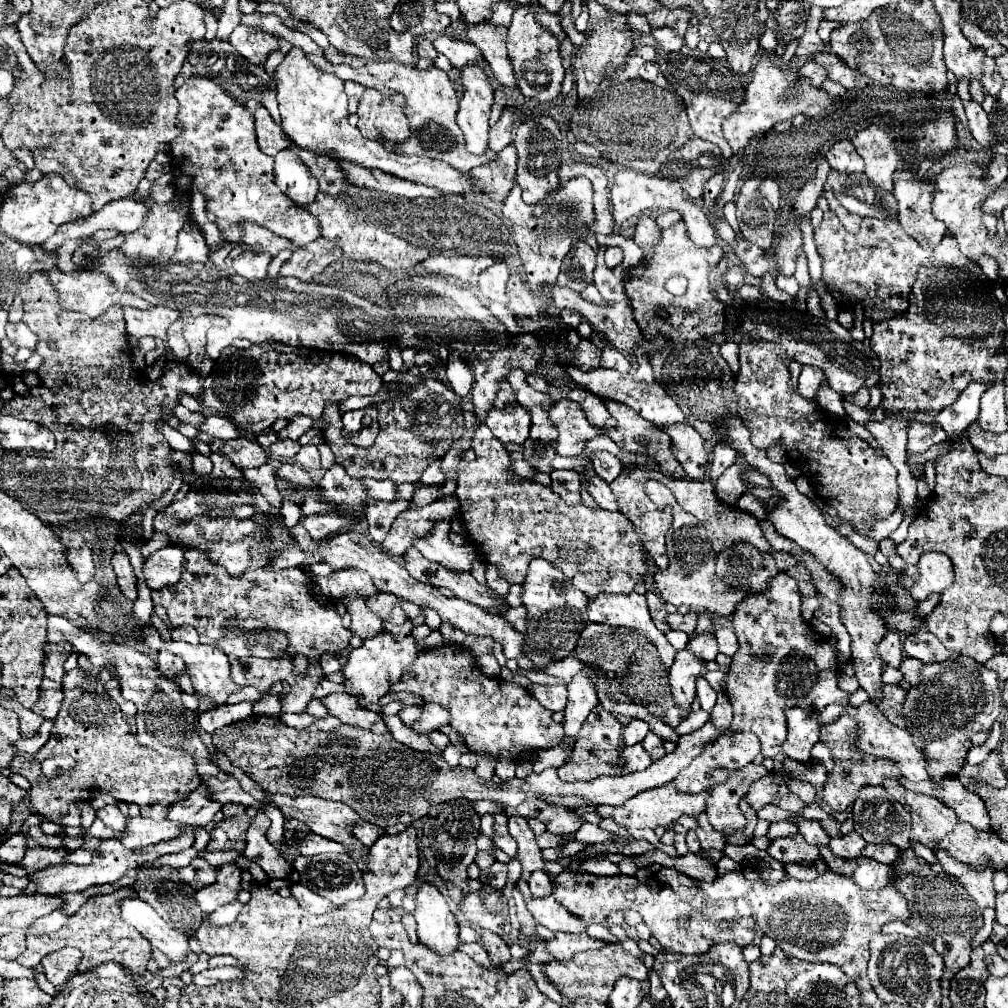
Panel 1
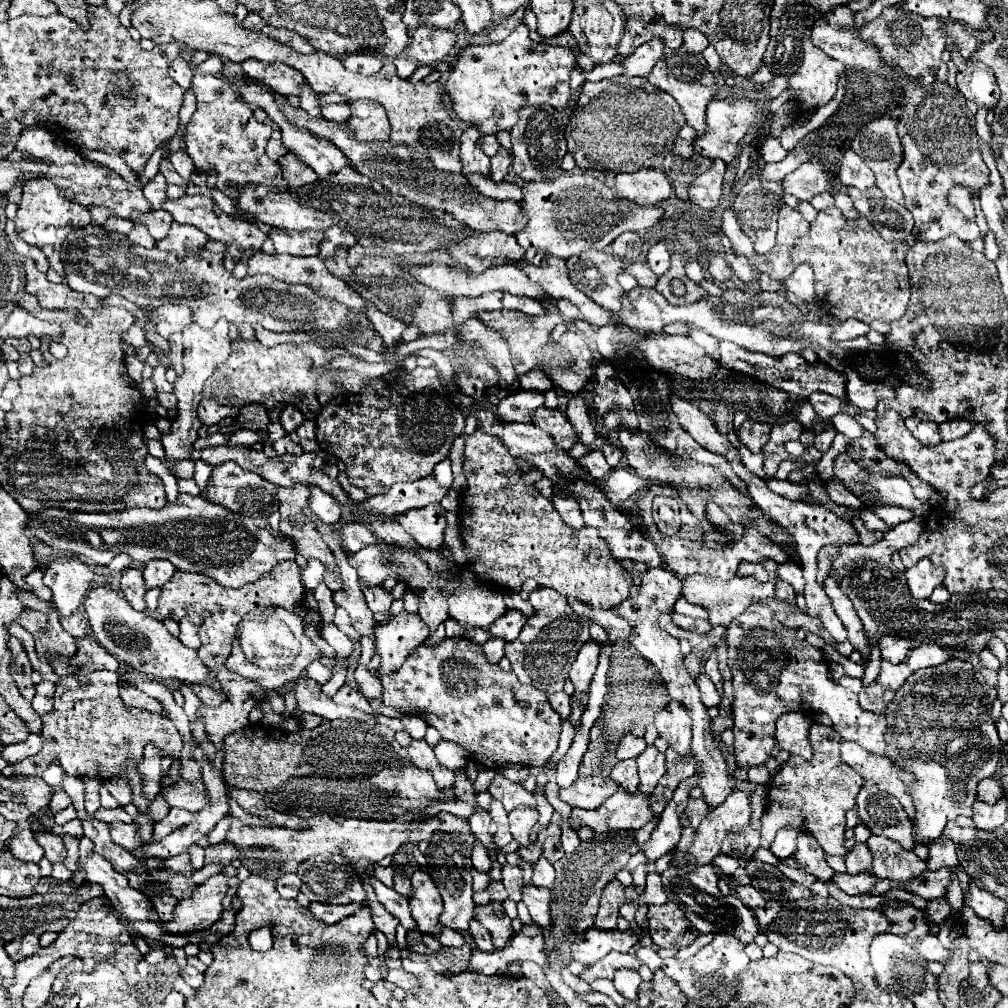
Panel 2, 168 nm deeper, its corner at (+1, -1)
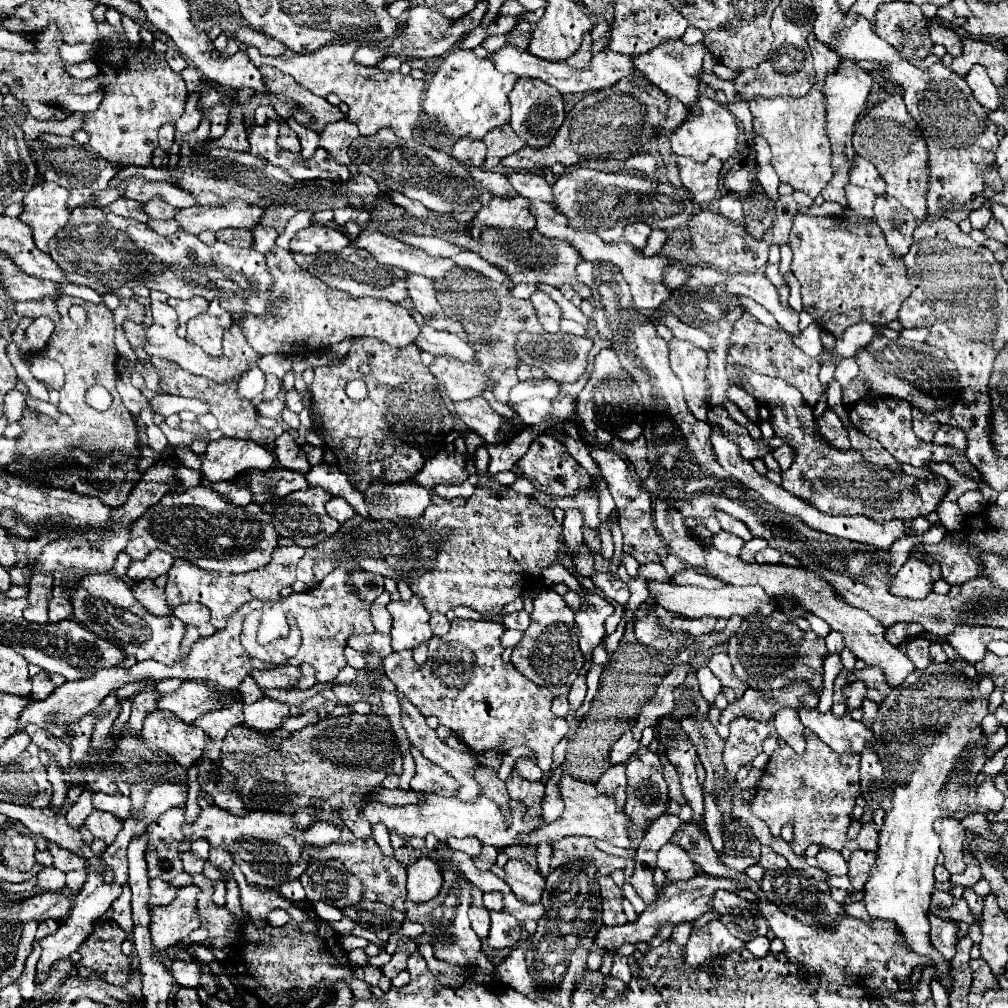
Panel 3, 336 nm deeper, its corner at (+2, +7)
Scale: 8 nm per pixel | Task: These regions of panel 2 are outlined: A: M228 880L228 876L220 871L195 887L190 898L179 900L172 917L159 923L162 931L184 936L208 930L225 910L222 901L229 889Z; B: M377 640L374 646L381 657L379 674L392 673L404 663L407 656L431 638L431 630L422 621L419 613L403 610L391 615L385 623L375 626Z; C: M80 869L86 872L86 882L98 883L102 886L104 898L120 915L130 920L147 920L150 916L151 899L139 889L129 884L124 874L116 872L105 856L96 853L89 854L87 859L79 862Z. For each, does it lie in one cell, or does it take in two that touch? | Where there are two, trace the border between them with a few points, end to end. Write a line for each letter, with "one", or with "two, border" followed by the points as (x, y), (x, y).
A: one
B: one
C: one

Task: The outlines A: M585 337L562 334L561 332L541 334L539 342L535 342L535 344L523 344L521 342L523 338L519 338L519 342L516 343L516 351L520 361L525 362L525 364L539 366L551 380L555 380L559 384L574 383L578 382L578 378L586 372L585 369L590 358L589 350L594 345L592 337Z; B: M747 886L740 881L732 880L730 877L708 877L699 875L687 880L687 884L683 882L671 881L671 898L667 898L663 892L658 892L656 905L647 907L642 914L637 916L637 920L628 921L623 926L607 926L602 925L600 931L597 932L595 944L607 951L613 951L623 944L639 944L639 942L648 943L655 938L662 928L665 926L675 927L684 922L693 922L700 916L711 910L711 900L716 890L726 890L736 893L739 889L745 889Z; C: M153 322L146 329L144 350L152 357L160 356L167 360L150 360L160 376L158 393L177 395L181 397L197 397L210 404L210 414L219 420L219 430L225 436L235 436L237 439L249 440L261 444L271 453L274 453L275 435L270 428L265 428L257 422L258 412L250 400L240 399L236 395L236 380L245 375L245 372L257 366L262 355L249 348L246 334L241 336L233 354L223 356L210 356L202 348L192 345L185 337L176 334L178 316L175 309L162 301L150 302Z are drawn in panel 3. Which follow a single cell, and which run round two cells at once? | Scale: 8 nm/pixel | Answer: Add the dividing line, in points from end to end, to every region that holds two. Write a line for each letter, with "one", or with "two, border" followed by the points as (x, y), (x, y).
A: one
B: one
C: two, border (167, 359), (173, 360), (182, 368), (192, 373), (209, 377), (217, 382), (234, 381)

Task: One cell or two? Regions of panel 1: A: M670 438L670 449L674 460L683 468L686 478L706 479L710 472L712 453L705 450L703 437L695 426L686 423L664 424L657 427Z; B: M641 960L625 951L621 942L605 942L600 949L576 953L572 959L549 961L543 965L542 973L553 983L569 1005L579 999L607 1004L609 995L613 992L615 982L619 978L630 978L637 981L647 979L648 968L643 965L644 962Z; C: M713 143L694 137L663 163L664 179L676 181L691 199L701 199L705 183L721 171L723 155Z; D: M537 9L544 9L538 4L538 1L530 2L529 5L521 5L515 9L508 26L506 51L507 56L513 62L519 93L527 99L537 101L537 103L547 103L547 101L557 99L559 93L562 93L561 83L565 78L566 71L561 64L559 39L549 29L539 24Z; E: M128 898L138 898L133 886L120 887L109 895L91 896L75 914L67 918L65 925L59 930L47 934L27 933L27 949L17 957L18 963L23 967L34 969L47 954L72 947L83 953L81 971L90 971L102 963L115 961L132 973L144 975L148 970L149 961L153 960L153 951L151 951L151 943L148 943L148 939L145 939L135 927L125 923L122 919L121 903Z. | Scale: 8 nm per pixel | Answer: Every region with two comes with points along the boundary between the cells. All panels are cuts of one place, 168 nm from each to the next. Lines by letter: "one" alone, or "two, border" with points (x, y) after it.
A: one
B: one
C: one
D: one
E: one

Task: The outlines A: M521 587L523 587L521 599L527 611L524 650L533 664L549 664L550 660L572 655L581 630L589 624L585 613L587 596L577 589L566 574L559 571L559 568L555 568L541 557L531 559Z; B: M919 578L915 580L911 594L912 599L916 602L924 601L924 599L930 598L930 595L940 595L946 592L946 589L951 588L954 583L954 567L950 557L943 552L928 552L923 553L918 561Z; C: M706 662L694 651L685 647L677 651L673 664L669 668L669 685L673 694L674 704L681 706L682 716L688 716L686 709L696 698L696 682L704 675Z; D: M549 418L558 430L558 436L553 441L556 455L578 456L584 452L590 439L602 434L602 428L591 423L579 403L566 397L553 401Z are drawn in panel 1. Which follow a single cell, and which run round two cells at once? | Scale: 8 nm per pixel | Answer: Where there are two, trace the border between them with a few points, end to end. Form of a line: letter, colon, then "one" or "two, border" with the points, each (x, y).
A: one
B: one
C: one
D: one

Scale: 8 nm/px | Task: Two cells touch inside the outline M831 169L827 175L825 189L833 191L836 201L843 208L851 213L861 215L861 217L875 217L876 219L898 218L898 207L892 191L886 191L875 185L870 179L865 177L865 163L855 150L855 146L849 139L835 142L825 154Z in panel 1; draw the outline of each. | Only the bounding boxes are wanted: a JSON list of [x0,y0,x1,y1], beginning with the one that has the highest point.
[[825,139,865,173],[825,169,898,218]]

